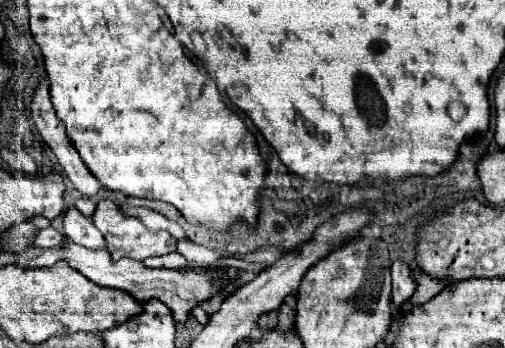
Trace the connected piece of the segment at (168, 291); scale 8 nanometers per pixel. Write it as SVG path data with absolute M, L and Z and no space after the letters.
M65 243L61 247L55 249L29 249L25 253L19 255L19 265L23 267L45 267L45 265L53 265L59 259L65 259L69 265L73 265L79 273L83 273L87 279L91 279L97 285L103 287L117 287L129 295L133 295L141 305L145 305L149 299L161 299L169 309L171 315L175 319L175 323L185 323L189 313L193 311L193 307L201 305L203 301L209 301L213 295L225 295L225 287L217 285L213 281L211 271L197 271L197 269L149 269L145 267L141 261L133 261L133 259L119 259L113 261L107 249L87 249L81 247L77 243Z

